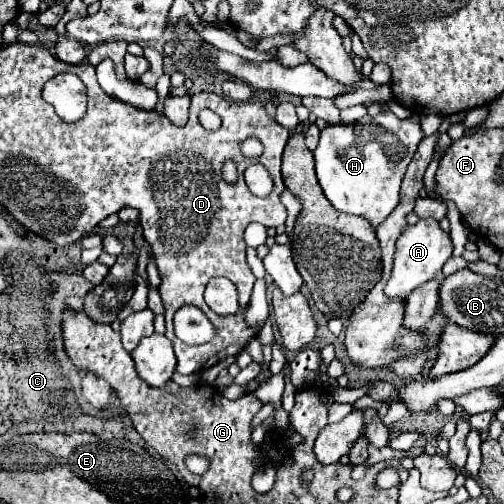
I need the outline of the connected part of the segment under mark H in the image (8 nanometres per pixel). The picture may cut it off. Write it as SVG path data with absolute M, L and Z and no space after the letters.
M391 111L379 115L365 115L357 123L327 123L321 129L319 145L315 149L315 171L331 205L347 215L359 215L371 221L373 227L397 207L399 189L409 161L423 139L417 115L397 119Z

